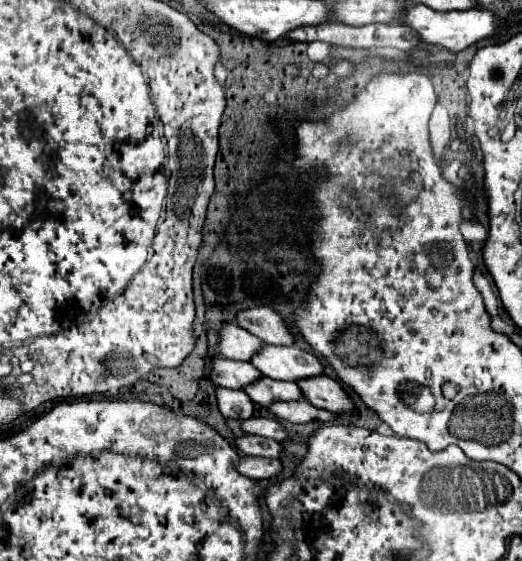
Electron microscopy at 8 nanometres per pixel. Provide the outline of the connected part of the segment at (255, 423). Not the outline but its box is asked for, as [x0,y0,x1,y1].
[241,417,287,441]

